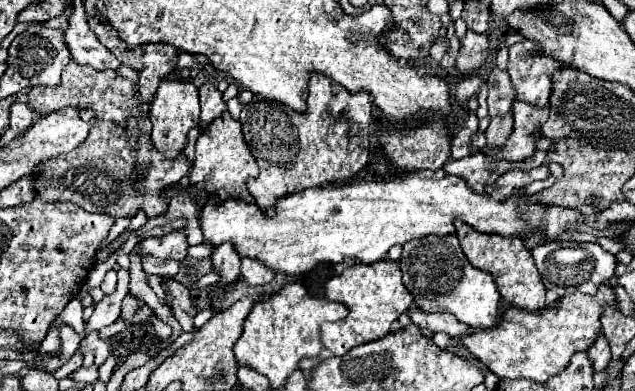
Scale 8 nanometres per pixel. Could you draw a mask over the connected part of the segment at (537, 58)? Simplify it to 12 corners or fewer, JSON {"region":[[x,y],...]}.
{"region":[[530,40],[510,46],[516,100],[546,106],[562,64]]}

